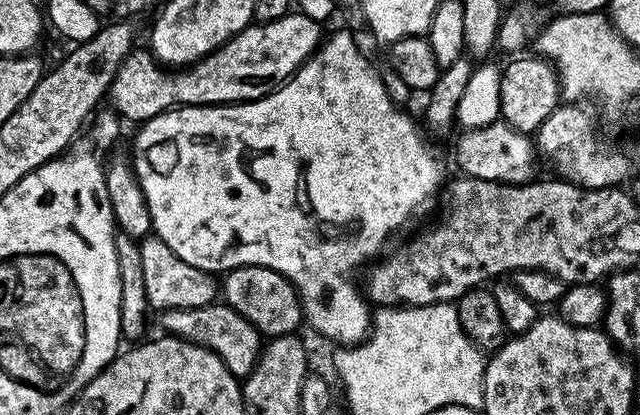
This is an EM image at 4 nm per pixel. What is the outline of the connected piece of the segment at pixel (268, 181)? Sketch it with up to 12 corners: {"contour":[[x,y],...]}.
{"contour":[[348,30],[253,102],[140,123],[152,233],[277,270],[342,347],[353,273],[445,174]]}

